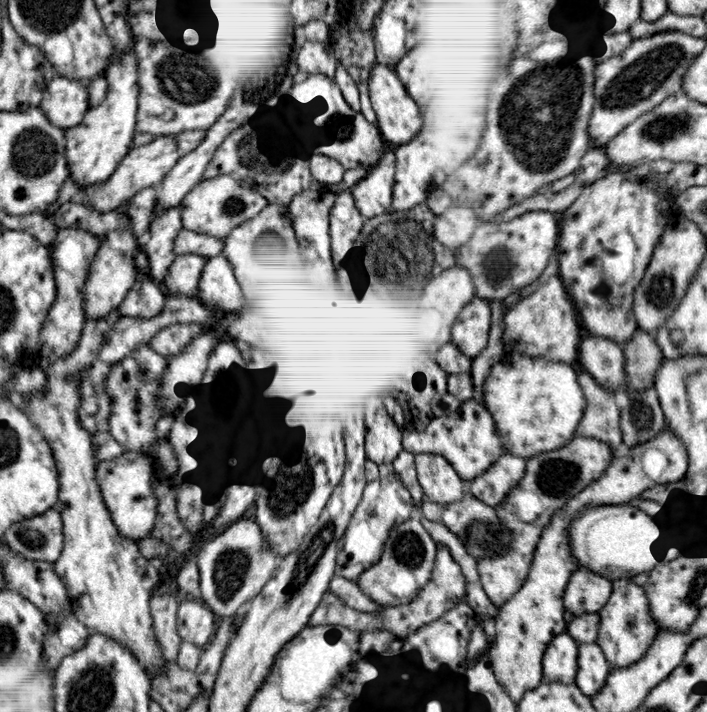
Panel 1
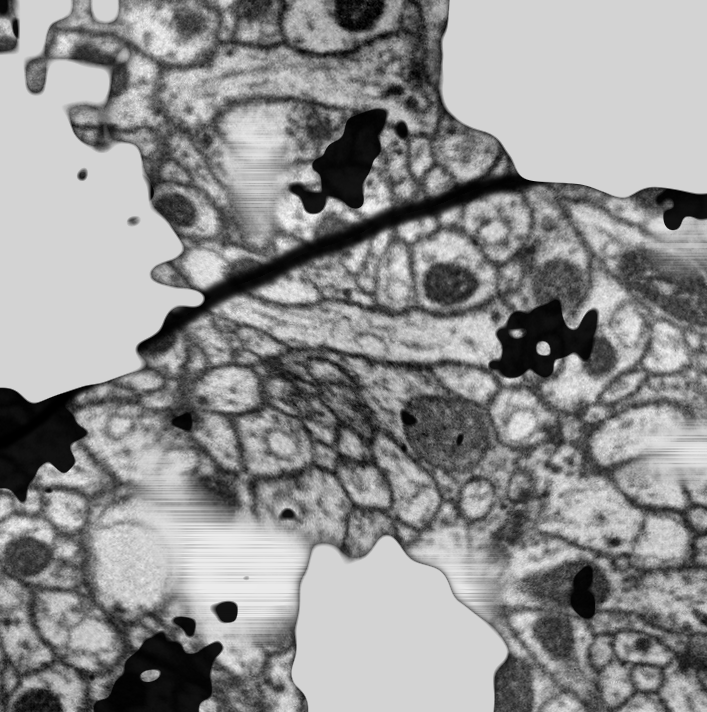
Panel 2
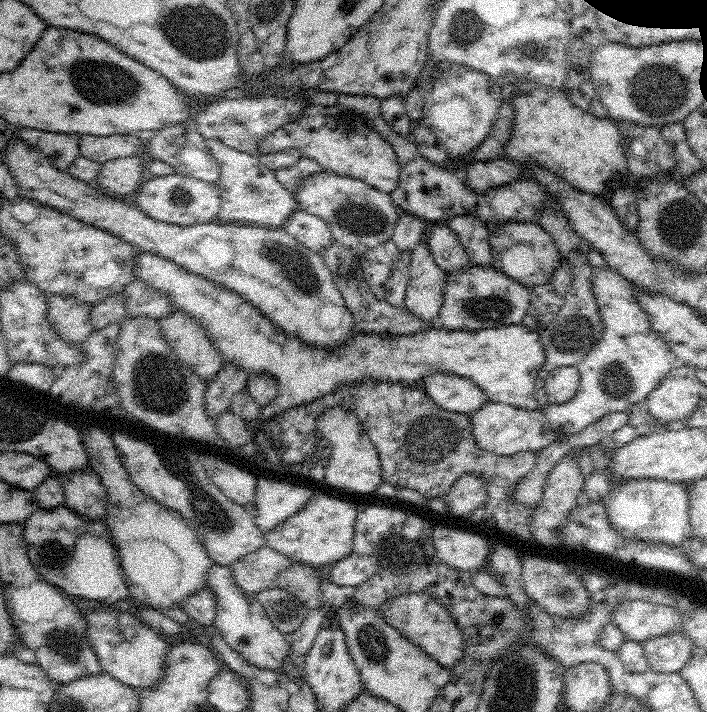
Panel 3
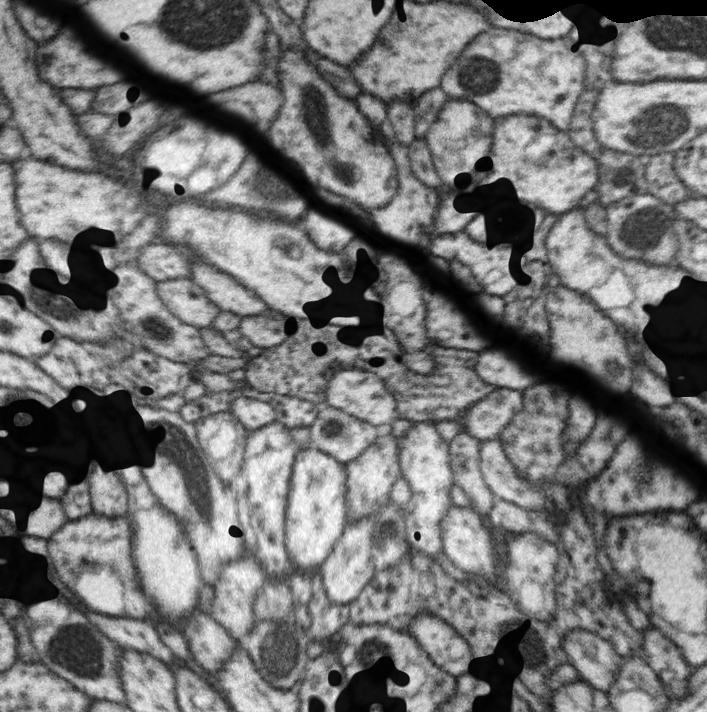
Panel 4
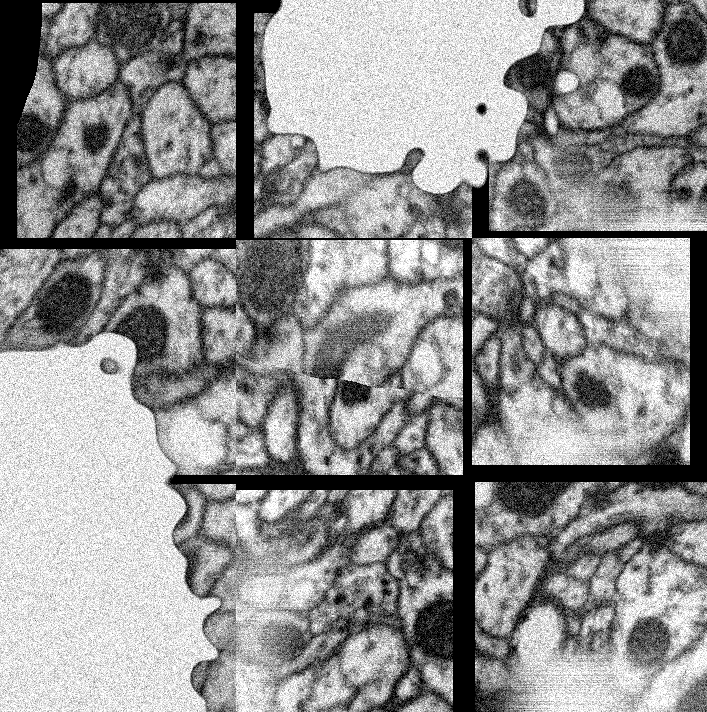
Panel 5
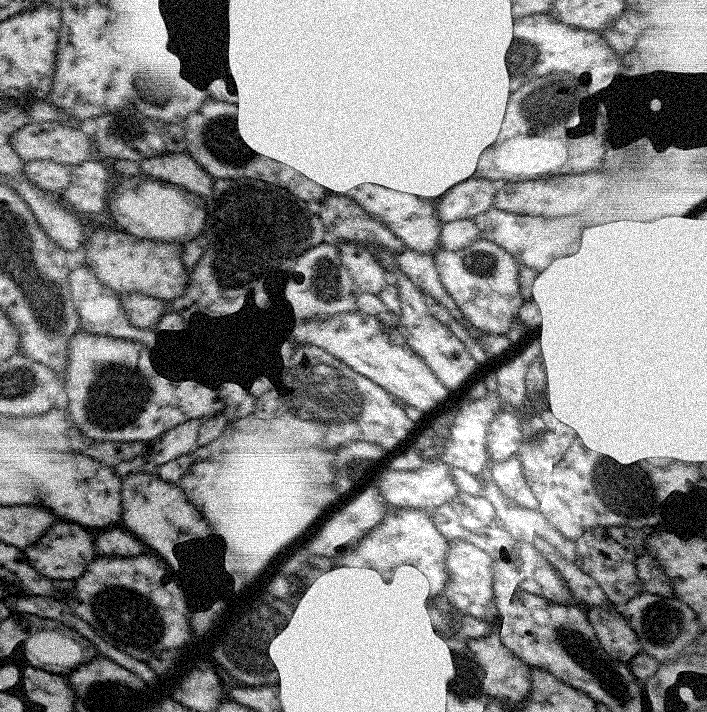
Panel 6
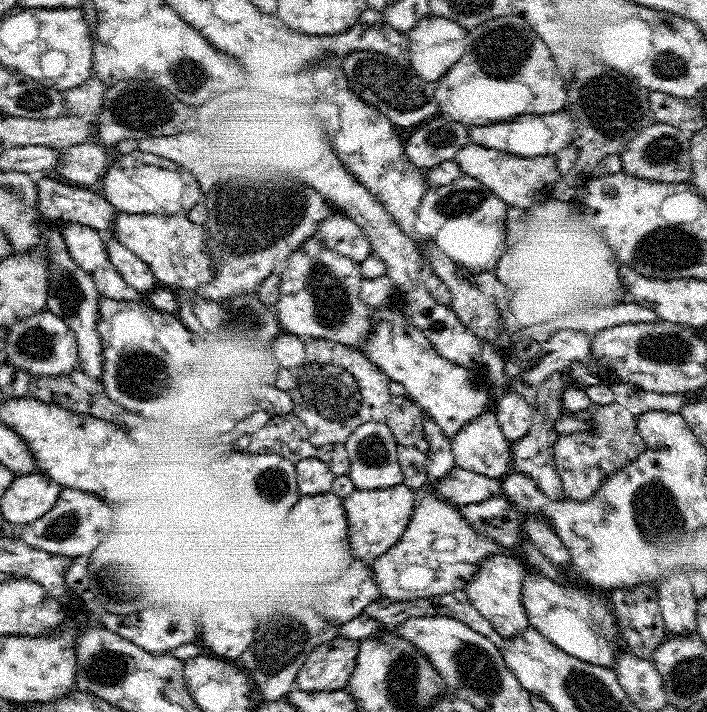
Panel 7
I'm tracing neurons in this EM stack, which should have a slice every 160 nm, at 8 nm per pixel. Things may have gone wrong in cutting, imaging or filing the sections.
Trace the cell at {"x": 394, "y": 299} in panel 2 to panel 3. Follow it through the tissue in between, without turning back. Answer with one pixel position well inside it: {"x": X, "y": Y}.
{"x": 427, "y": 282}

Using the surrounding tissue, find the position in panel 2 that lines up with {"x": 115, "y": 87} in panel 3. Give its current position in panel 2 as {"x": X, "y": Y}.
{"x": 127, "y": 85}

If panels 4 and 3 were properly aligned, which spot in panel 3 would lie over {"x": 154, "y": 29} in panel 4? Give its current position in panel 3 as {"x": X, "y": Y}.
{"x": 157, "y": 26}

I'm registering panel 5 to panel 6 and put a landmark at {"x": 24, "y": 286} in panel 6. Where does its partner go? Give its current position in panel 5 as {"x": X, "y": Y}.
{"x": 487, "y": 507}

